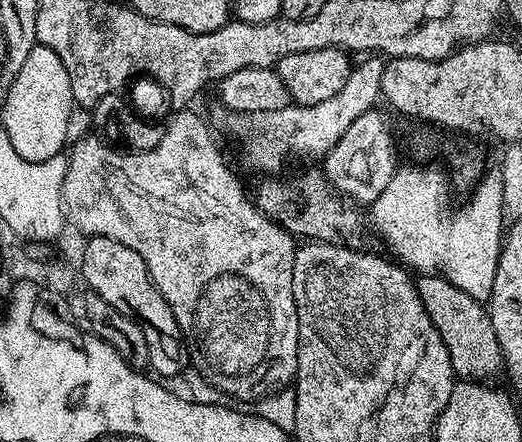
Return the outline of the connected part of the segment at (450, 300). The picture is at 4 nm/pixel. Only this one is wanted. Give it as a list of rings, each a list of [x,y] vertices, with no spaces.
[[[434,272],[420,273],[415,278],[415,287],[421,296],[421,304],[425,304],[429,320],[433,320],[433,328],[437,328],[449,352],[456,379],[495,380],[491,378],[504,373],[501,344],[497,340],[497,332],[493,332],[491,315],[484,303],[473,300],[469,292],[461,292],[461,288]]]

